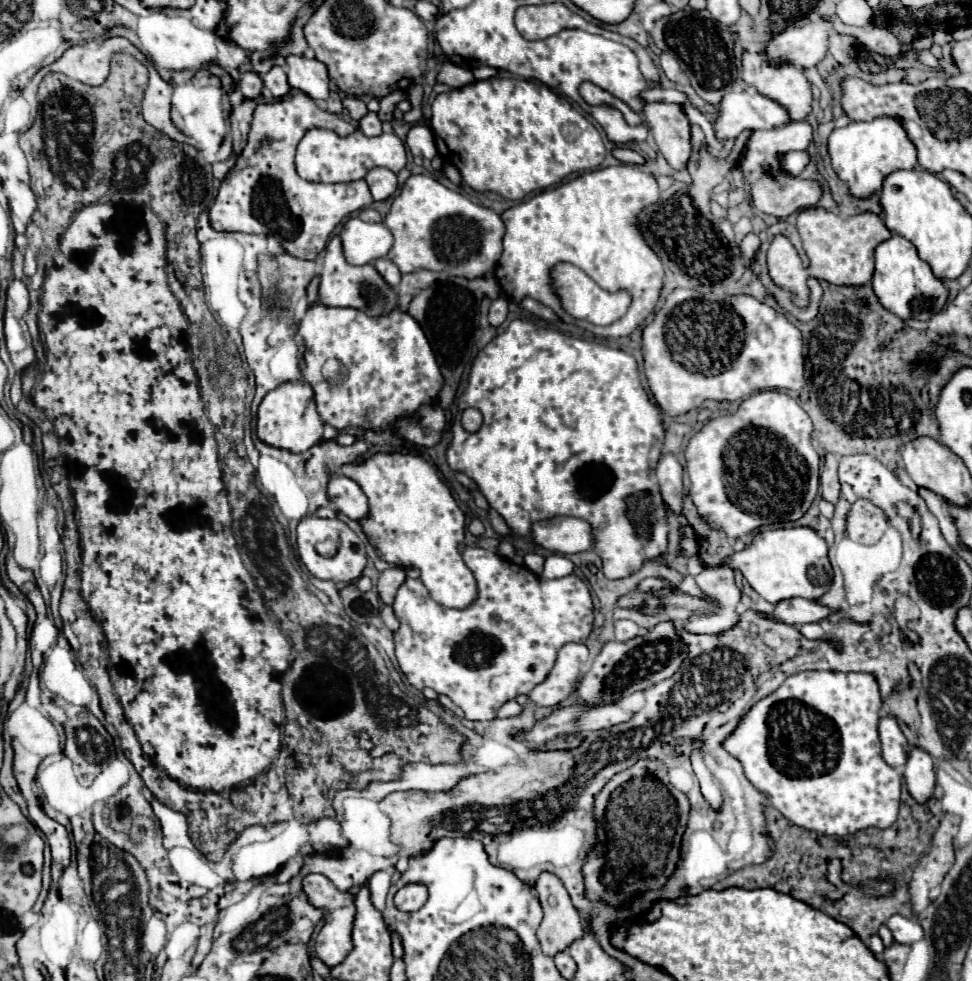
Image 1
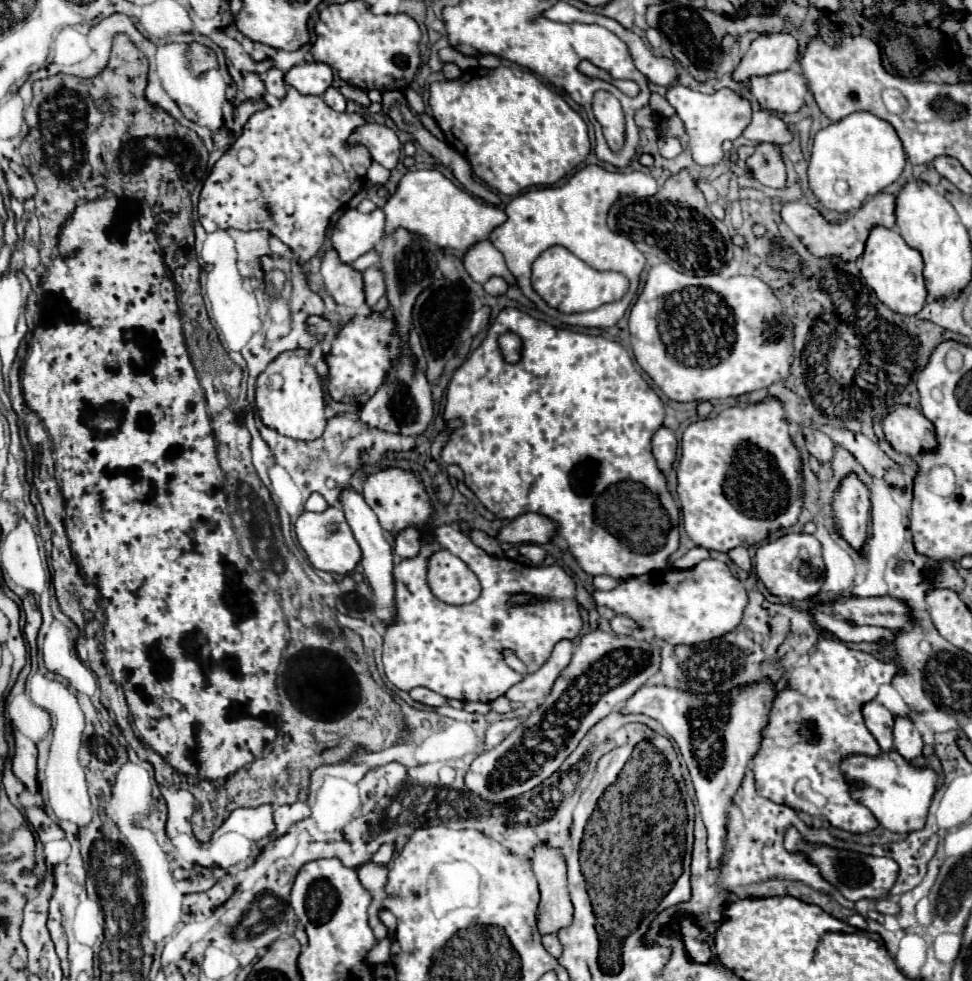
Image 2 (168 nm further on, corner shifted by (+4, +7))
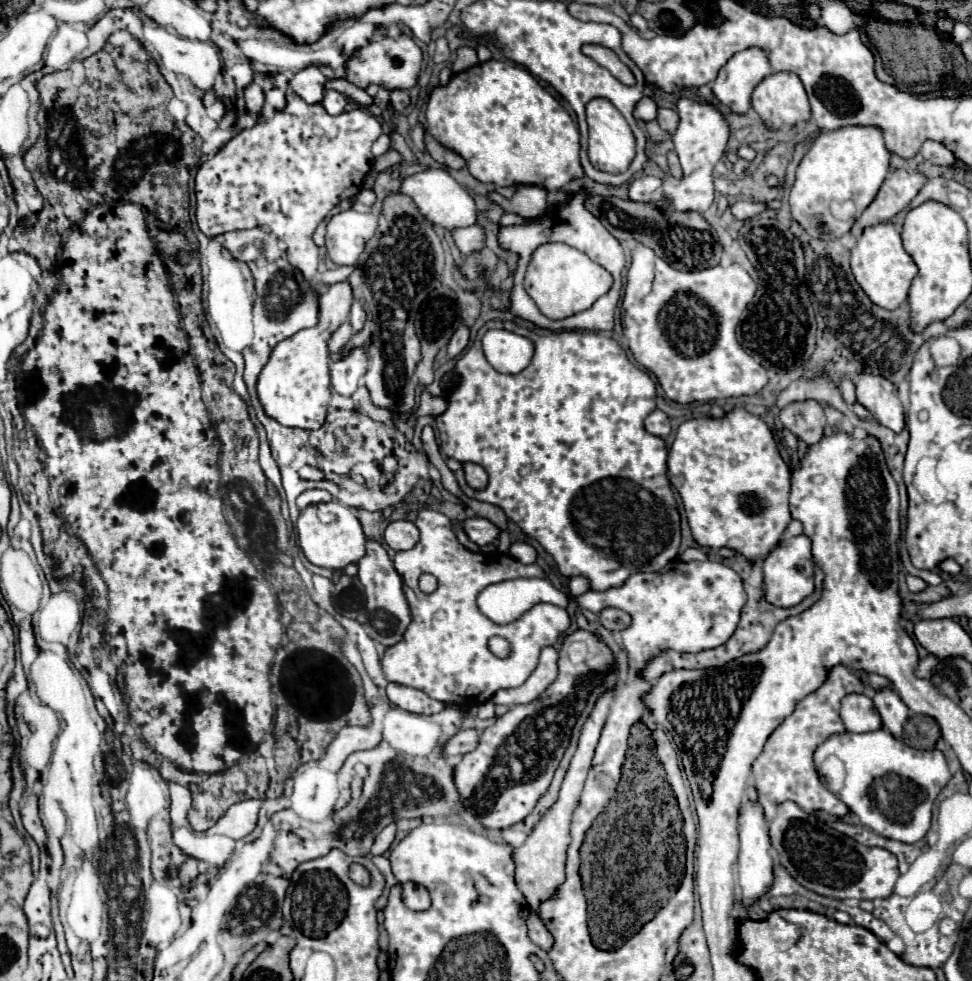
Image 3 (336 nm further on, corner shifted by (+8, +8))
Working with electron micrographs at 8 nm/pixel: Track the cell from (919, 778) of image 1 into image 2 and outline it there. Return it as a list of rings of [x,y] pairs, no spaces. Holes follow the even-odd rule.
[[[900,719],[894,721],[894,749],[906,759],[914,761],[922,755],[922,737],[914,725],[912,719]]]

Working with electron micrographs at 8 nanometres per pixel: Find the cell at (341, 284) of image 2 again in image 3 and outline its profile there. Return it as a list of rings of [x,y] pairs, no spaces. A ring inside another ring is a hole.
[[[348,282],[332,284],[324,294],[320,294],[320,322],[310,332],[296,332],[294,336],[280,342],[268,364],[258,378],[258,396],[266,414],[284,426],[318,430],[324,424],[326,408],[332,396],[330,390],[330,350],[328,340],[334,330],[338,330],[352,306],[352,288]]]

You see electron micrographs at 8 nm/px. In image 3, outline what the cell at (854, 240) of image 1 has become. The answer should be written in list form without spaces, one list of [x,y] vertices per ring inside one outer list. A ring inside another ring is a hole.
[[[904,168],[892,170],[886,180],[882,182],[874,202],[862,212],[860,220],[854,224],[854,234],[860,236],[866,226],[878,224],[878,222],[888,222],[896,212],[904,210],[910,200],[918,194],[918,190],[926,184],[926,176],[920,172],[908,172]]]

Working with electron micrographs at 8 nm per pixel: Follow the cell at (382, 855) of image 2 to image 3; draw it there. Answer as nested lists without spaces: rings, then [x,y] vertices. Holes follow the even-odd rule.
[[[396,822],[388,824],[374,840],[374,846],[372,846],[372,856],[380,856],[380,854],[386,854],[386,850],[390,848],[390,844],[394,842],[394,836],[396,836]]]

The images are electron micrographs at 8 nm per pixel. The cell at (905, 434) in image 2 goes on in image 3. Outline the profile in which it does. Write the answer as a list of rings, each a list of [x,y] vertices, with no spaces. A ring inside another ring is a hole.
[[[860,372],[856,376],[856,400],[886,428],[900,432],[904,428],[904,406],[896,386],[878,374]]]

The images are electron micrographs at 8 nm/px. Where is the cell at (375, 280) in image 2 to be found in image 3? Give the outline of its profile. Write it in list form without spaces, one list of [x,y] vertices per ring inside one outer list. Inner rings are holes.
[[[356,300],[354,306],[352,306],[352,312],[350,312],[352,330],[354,330],[354,332],[360,332],[362,326],[364,326],[364,322],[366,322],[366,312],[364,312],[364,308],[362,308],[362,302]]]

